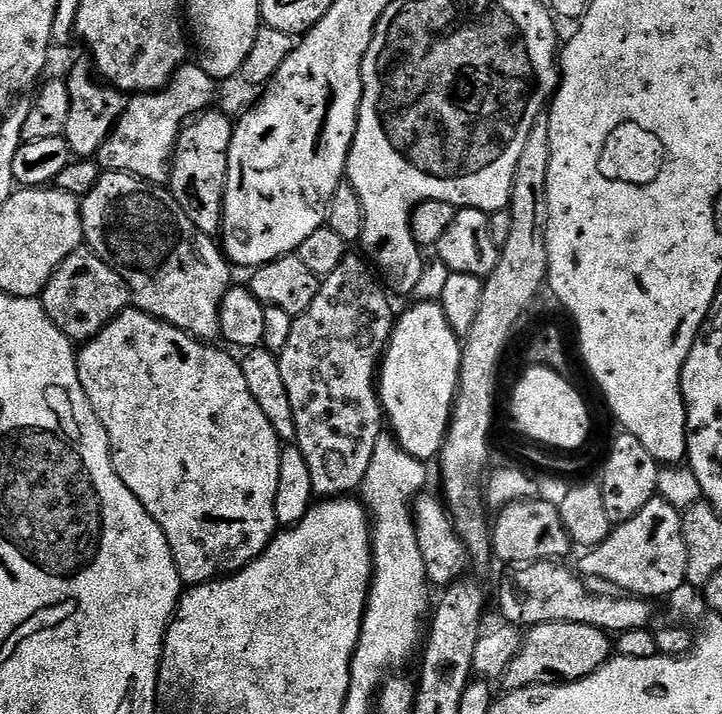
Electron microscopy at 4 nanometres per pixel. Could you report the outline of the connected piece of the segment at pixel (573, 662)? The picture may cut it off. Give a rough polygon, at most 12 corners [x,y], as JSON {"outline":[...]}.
{"outline":[[578,622],[534,624],[498,679],[504,690],[581,680],[613,637]]}

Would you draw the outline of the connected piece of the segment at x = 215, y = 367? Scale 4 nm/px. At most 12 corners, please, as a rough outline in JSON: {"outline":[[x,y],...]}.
{"outline":[[139,310],[77,351],[185,585],[277,531],[240,361]]}

